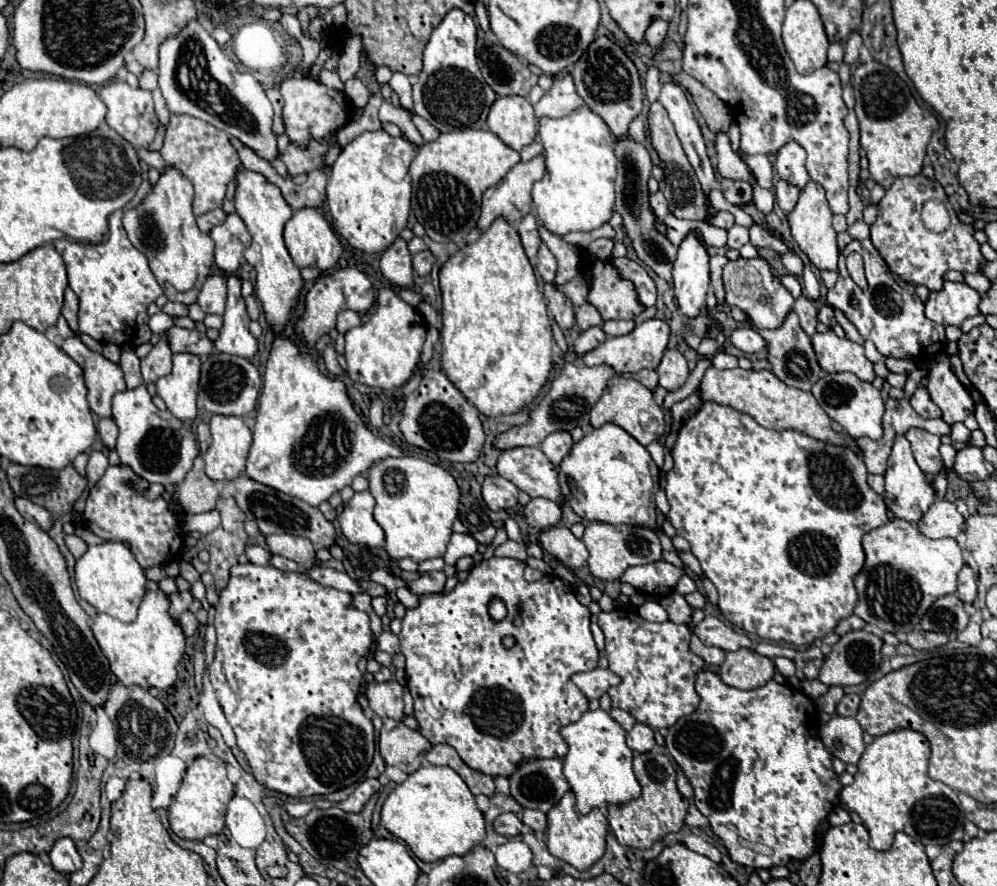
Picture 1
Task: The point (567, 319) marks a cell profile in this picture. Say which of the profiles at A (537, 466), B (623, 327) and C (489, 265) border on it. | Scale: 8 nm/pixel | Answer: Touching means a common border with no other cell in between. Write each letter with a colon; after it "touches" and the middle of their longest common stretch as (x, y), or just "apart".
A: apart
B: apart
C: touches (546, 303)

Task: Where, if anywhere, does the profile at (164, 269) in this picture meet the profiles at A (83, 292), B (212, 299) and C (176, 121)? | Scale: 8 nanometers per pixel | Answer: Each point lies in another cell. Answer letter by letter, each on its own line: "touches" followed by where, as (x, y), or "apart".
A: touches (140, 252)
B: touches (201, 288)
C: touches (189, 181)

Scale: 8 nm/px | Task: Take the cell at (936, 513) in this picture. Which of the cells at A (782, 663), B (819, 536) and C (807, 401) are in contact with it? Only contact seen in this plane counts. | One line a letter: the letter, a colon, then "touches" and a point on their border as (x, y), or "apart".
A: apart
B: apart
C: apart

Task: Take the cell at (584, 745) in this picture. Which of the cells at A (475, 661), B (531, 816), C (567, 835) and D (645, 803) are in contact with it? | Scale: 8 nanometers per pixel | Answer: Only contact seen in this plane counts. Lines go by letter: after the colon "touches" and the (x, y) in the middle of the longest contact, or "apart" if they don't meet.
A: touches (562, 735)
B: apart
C: touches (575, 804)
D: touches (636, 780)

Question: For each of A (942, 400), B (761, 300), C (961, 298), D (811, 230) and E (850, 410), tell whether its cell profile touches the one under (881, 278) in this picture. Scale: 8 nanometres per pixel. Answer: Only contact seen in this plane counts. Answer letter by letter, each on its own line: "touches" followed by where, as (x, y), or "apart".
A: touches (936, 354)
B: apart
C: touches (929, 318)
D: touches (837, 261)
E: apart

